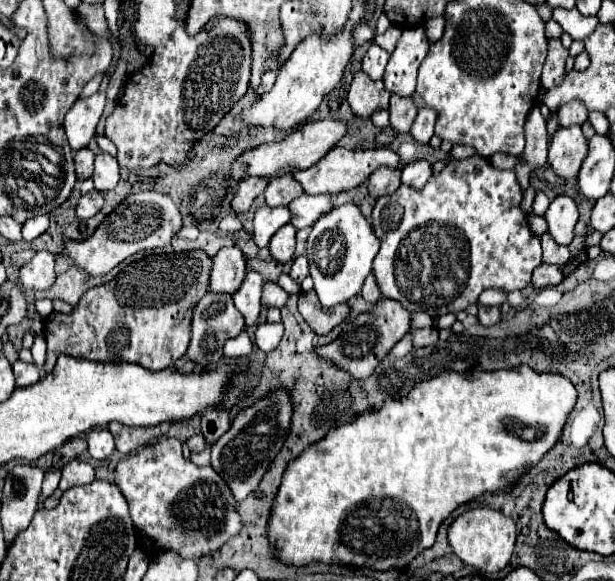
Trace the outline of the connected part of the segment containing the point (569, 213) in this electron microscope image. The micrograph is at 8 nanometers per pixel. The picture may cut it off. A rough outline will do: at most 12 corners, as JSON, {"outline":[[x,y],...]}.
{"outline":[[556,197],[546,215],[548,233],[570,245],[578,221],[576,203]]}

